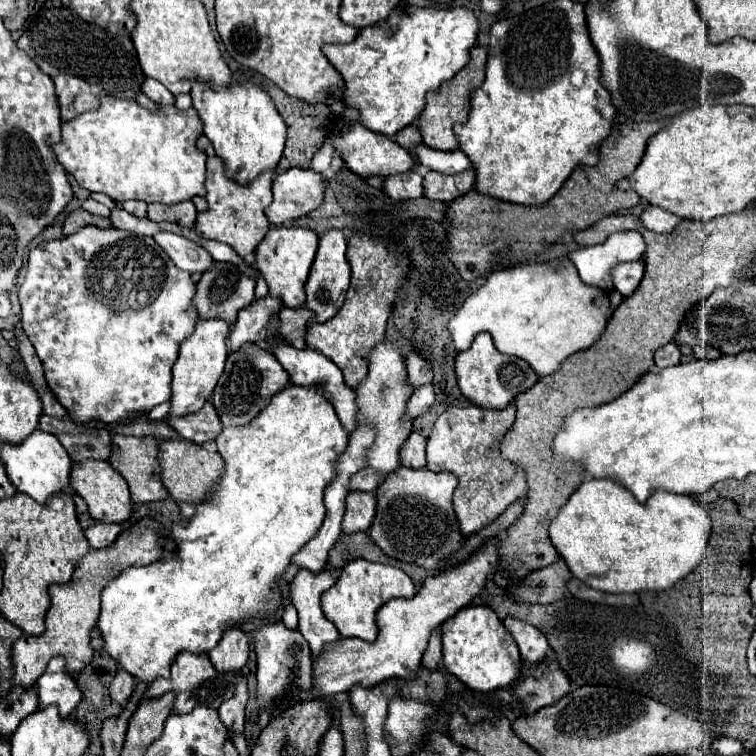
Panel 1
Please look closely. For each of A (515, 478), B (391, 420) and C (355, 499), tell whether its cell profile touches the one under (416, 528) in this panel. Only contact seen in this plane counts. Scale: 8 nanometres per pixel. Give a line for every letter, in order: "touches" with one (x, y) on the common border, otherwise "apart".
A: touches (453, 495)
B: touches (391, 472)
C: touches (375, 511)

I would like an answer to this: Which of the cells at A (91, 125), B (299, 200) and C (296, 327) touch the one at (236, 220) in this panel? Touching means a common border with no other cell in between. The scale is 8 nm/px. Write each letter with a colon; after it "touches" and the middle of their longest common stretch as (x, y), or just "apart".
A: touches (205, 177)
B: touches (271, 202)
C: apart

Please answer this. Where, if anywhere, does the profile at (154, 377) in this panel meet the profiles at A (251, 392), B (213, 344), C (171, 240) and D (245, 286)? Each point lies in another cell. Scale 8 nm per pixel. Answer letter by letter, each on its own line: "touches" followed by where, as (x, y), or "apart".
A: apart
B: touches (176, 359)
C: touches (170, 258)
D: touches (192, 303)

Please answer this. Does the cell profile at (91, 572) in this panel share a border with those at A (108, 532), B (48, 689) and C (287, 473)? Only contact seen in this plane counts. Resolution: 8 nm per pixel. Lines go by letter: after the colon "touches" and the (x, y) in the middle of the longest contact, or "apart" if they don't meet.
A: touches (109, 544)
B: touches (48, 663)
C: touches (120, 573)

